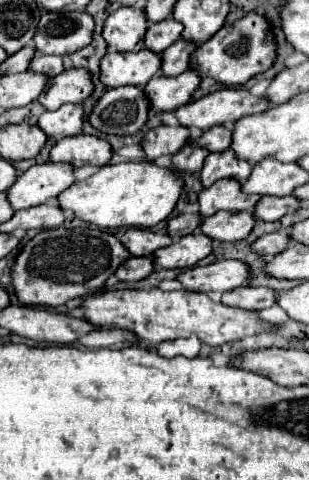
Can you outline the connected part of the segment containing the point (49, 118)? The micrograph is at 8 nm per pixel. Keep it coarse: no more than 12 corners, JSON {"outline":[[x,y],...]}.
{"outline":[[83,107],[45,111],[37,127],[49,137],[81,133]]}

